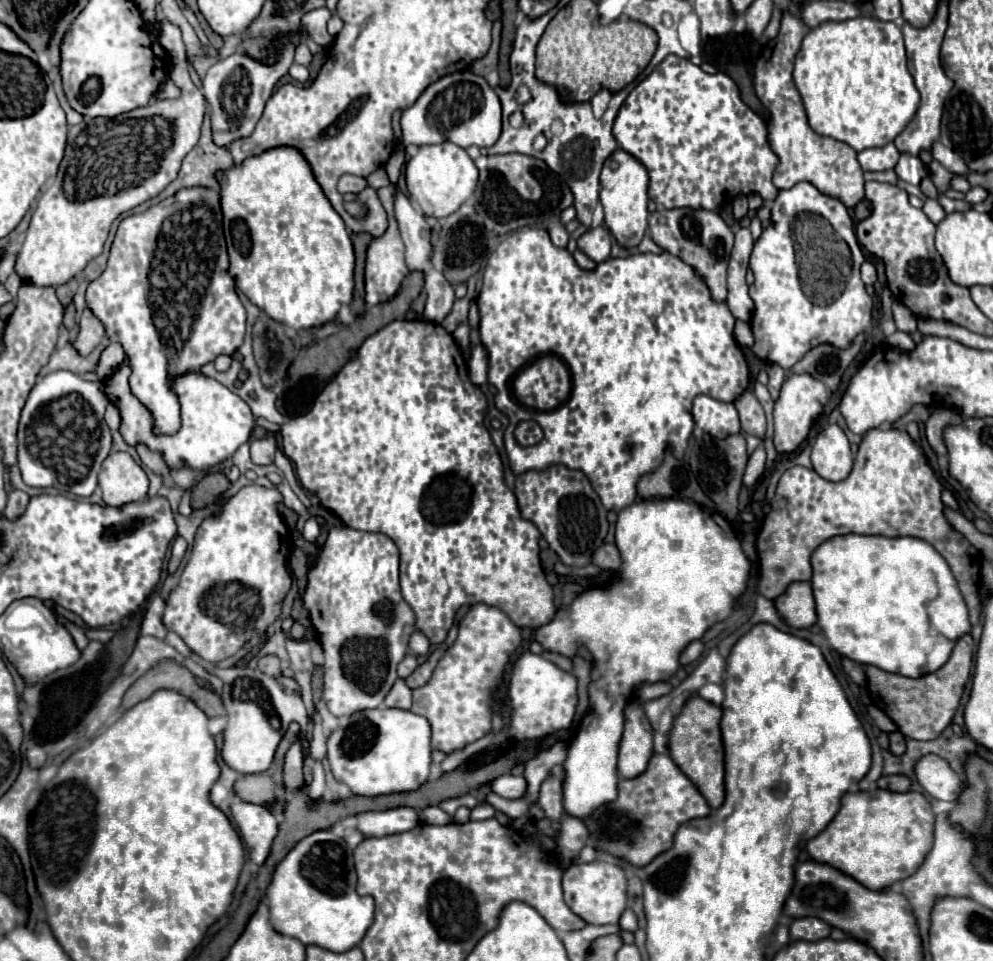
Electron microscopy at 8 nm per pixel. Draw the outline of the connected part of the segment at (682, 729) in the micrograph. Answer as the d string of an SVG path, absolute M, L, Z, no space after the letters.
M692 696L686 700L682 712L674 718L674 726L670 730L668 748L672 760L678 764L678 768L698 786L706 802L712 810L718 810L724 802L726 788L724 788L724 744L722 744L722 732L720 732L720 718L722 708L706 702L700 696Z

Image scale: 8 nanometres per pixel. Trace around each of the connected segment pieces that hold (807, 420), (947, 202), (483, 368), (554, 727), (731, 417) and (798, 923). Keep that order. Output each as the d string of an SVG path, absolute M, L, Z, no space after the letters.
M790 374L780 390L780 396L774 404L774 446L778 452L794 452L808 436L814 418L818 418L828 402L826 388L812 374Z
M944 194L938 196L938 202L942 204L942 208L944 208L946 212L958 212L958 210L966 210L966 208L970 208L968 202L964 202L964 200L952 200L952 198L944 196Z
M476 344L472 348L472 358L468 362L469 377L474 384L484 384L488 380L488 356L486 350Z
M522 652L512 664L510 682L508 682L508 702L512 708L510 726L516 740L540 740L552 732L564 730L572 724L578 696L576 696L576 678L570 672L560 670L550 660L540 654Z
M696 396L692 406L692 416L698 428L712 434L714 438L730 436L740 432L740 420L736 406L732 402L720 402L710 396Z
M806 916L806 918L796 918L790 924L790 938L792 940L822 940L830 936L830 926L824 920Z

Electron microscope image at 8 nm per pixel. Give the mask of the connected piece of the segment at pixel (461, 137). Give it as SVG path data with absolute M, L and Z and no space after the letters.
M470 70L454 72L442 76L430 84L422 96L402 112L402 138L404 144L442 144L446 140L468 148L490 148L500 138L502 128L502 106L498 94L488 86L482 76L472 74Z

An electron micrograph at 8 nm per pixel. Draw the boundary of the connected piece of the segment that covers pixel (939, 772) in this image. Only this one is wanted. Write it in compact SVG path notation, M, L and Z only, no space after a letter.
M928 754L922 756L916 766L914 774L918 784L936 800L956 800L958 798L958 788L962 788L960 778L956 772L948 766L946 760Z

